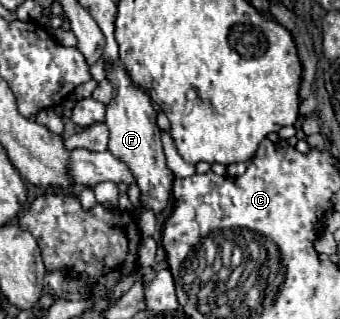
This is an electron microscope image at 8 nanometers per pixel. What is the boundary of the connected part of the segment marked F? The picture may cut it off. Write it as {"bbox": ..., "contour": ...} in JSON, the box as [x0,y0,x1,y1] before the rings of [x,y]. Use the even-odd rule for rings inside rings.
{"bbox":[105,64,175,214],"contour":[[[109,64],[107,78],[111,78],[111,82],[113,82],[113,100],[107,104],[107,118],[105,118],[105,124],[109,126],[109,152],[129,166],[139,190],[141,190],[139,206],[135,210],[137,212],[151,210],[151,212],[159,214],[169,204],[175,176],[167,168],[167,160],[163,154],[161,130],[155,122],[157,112],[151,106],[151,98],[149,98],[147,90],[135,86],[121,66]]]}

